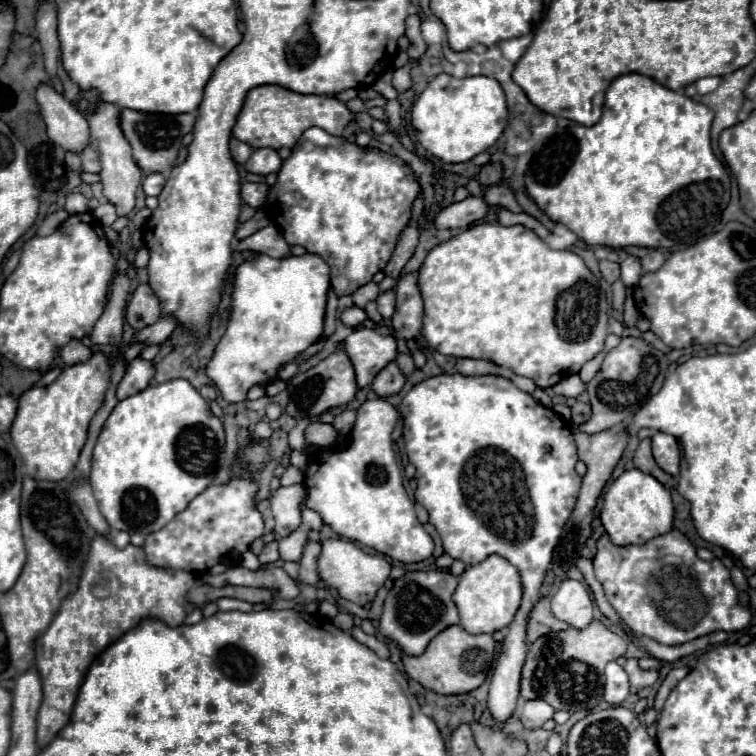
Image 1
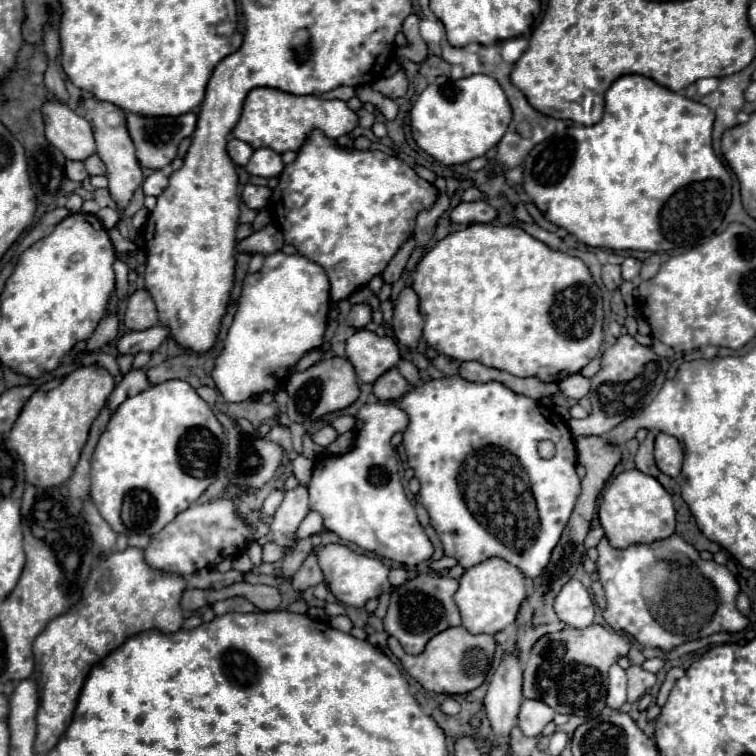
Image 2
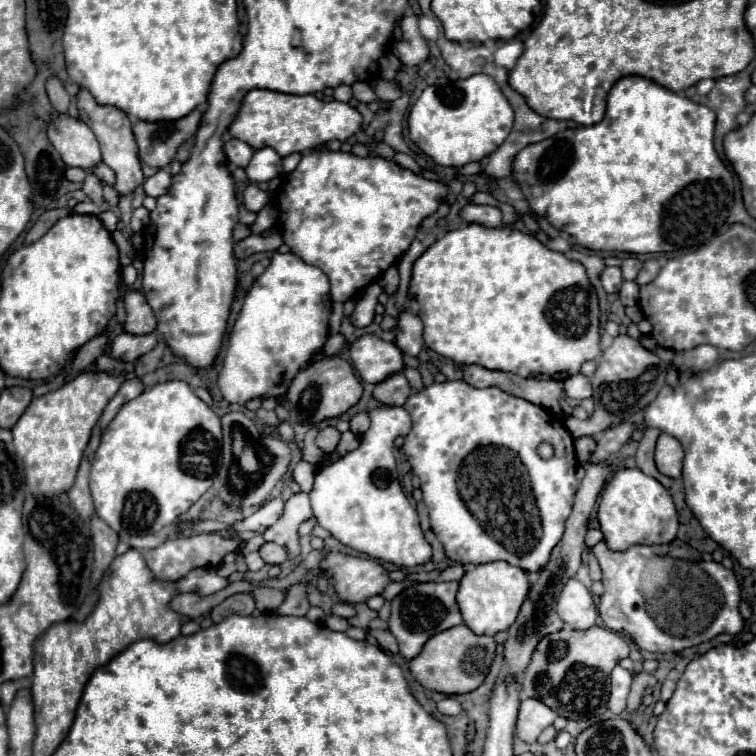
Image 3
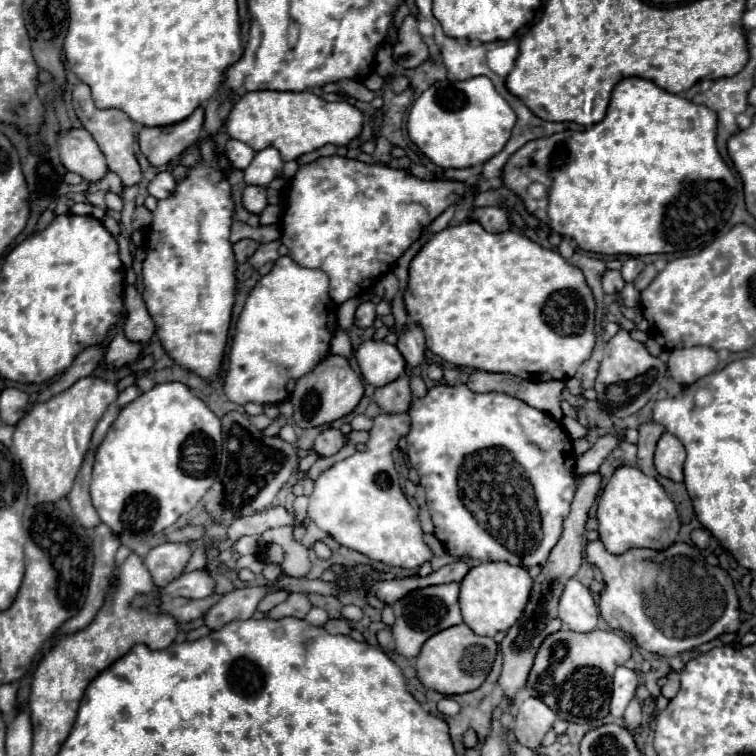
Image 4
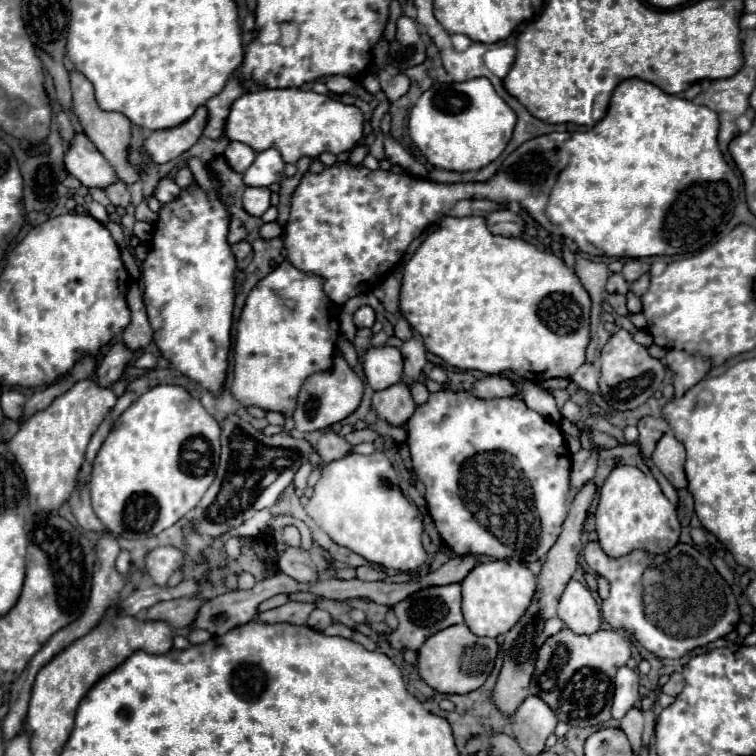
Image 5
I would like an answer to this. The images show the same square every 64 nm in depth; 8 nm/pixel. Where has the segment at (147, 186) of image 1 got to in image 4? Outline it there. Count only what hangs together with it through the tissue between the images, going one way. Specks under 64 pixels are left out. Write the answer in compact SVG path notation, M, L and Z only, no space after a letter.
M160 172L150 184L148 184L148 194L154 196L156 200L168 198L176 188L176 180L172 178L170 172Z

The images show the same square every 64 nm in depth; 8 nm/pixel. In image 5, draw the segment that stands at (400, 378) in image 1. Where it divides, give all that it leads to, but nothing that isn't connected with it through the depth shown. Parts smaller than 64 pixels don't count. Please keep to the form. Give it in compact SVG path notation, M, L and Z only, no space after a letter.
M404 382L392 384L386 390L374 392L372 406L376 408L378 416L390 424L404 424L412 416L412 412L416 410L410 390Z

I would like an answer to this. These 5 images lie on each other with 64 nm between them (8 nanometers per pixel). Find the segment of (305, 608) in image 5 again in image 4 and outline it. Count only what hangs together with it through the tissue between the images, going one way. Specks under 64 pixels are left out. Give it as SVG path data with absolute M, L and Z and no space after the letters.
M290 592L284 604L278 604L276 608L272 608L268 614L268 618L286 618L286 616L294 616L294 618L304 618L304 594L302 592Z

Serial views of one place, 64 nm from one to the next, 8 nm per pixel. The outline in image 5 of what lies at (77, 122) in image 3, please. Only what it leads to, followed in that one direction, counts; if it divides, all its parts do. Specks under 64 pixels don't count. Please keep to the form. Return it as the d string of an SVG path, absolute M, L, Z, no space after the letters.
M74 134L64 154L66 170L88 188L106 188L116 182L116 174L86 134Z

